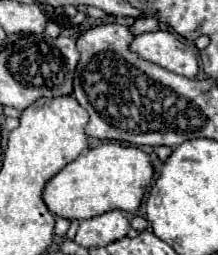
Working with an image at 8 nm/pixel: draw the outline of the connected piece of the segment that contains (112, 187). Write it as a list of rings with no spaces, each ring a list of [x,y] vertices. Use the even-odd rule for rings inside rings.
[[[108,141],[84,151],[78,159],[74,159],[58,175],[54,175],[44,189],[44,201],[54,215],[78,221],[92,219],[112,209],[134,213],[140,207],[152,177],[154,167],[146,151],[134,145]]]

